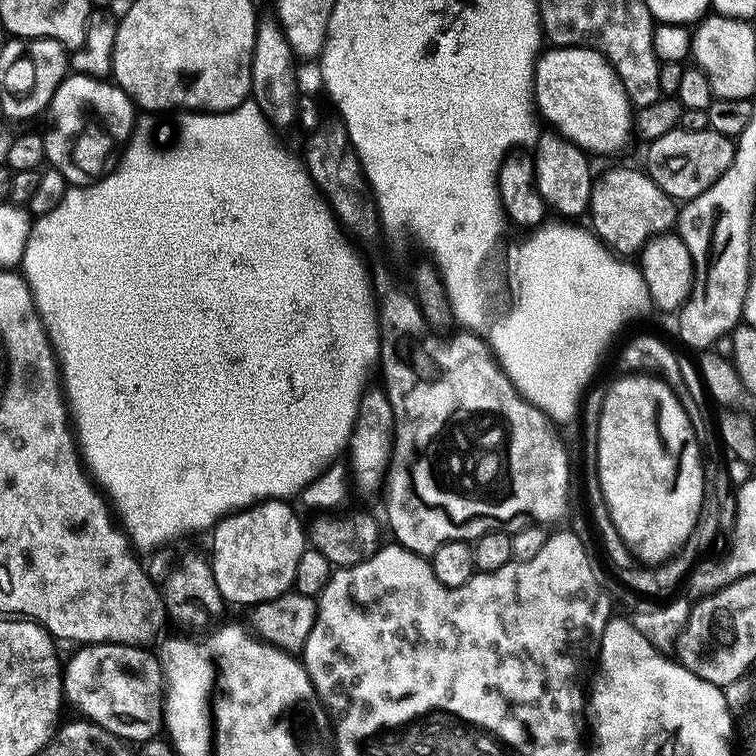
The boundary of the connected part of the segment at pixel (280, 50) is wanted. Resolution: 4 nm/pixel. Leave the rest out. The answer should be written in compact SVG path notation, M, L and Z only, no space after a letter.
M261 11L256 22L254 38L251 99L263 110L265 118L276 126L297 119L296 68L292 65L292 60L294 61L294 53L279 19L271 11Z

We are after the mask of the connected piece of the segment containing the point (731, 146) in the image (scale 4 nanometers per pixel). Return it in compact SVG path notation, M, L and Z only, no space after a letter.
M681 126L662 134L662 138L651 141L648 148L648 177L661 188L673 201L693 200L702 190L710 190L730 166L736 149L733 137L718 134L713 128L687 128Z

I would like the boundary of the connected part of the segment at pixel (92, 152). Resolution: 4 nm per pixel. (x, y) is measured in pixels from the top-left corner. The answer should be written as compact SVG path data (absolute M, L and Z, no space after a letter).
M65 76L52 99L51 112L52 124L56 129L43 133L46 160L72 186L91 184L97 179L105 171L104 163L108 159L111 161L117 149L127 144L134 127L132 99L115 83L94 76Z

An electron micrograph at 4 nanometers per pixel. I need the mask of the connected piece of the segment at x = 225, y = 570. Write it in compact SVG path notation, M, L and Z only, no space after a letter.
M266 500L233 512L215 525L210 563L221 598L229 605L255 606L293 587L299 559L306 549L306 528L290 505L283 500Z

